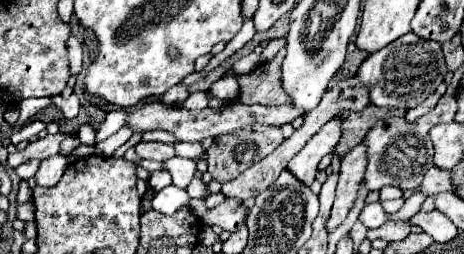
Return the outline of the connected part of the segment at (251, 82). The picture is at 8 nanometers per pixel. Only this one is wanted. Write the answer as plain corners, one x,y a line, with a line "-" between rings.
281,49
271,61
259,65
251,73
239,79
241,91
239,101
245,105
283,105
291,103
291,97
281,85
281,63
285,59
285,49

